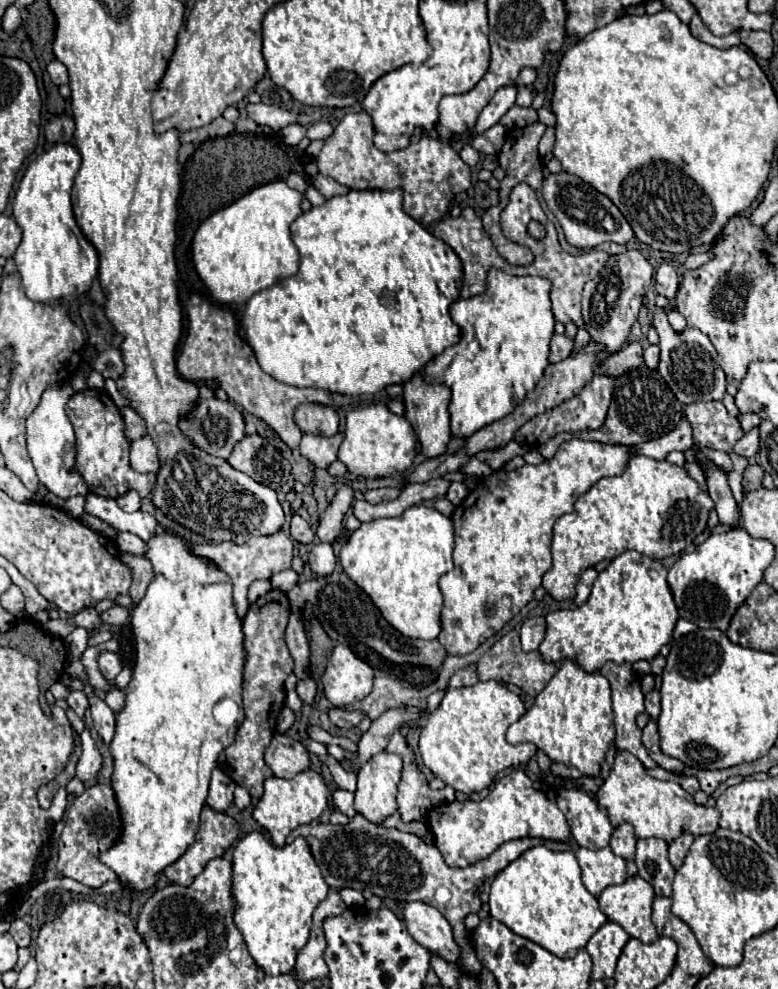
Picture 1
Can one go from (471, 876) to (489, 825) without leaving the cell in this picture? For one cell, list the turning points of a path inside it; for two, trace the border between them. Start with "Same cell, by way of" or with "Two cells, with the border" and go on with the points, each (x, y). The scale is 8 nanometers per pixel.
Two cells, with the border (439, 849), (445, 862), (451, 868), (467, 868), (467, 866), (479, 862), (479, 860), (489, 858), (503, 844), (511, 842), (511, 840), (527, 837)

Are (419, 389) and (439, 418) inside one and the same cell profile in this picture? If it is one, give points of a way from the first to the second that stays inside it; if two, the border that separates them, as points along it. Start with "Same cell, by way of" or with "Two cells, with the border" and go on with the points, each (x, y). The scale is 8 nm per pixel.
Same cell, by way of (429, 392), (442, 409)

